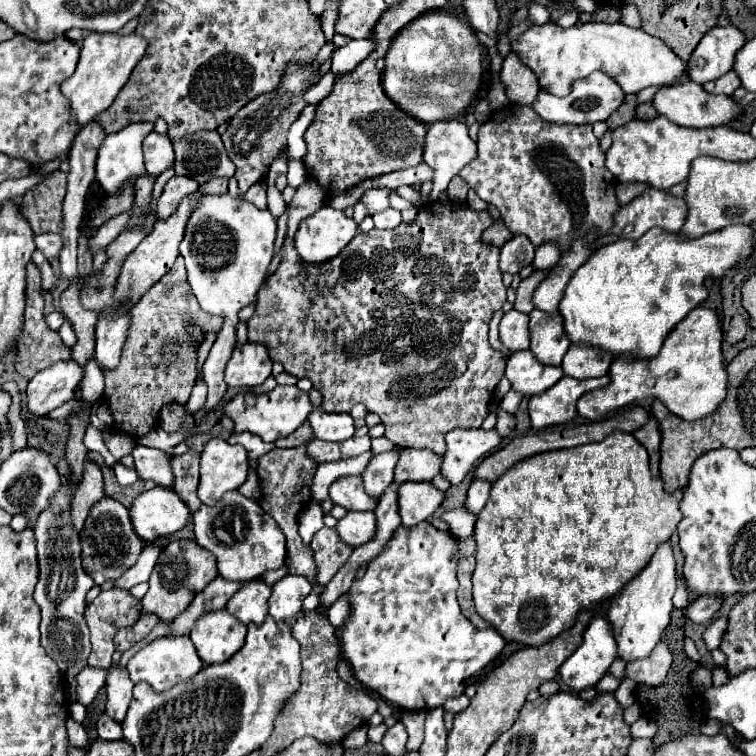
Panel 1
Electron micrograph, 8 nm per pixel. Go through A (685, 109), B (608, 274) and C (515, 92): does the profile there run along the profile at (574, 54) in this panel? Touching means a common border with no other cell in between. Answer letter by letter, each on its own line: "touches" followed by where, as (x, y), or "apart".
A: touches (668, 84)
B: apart
C: touches (528, 67)

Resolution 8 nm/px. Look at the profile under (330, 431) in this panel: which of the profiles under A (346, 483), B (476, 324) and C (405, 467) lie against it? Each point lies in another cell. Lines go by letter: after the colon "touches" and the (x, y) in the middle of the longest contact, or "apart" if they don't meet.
A: apart
B: touches (333, 411)
C: apart

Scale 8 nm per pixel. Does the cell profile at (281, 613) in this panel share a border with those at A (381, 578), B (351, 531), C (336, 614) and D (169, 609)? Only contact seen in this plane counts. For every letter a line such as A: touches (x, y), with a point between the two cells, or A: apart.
A: apart
B: apart
C: apart
D: apart

